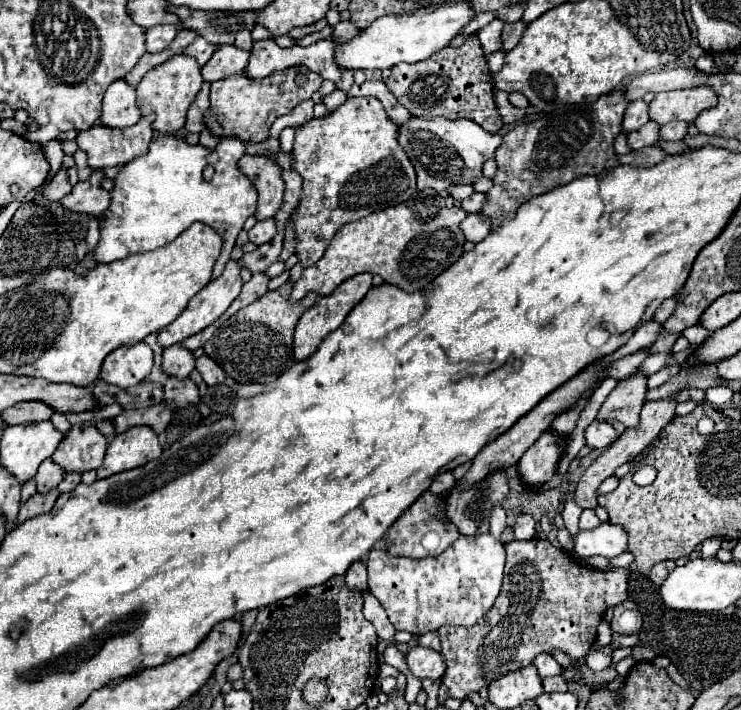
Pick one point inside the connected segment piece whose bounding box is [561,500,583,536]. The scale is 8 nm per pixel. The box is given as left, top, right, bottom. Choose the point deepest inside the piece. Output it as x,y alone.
571,514

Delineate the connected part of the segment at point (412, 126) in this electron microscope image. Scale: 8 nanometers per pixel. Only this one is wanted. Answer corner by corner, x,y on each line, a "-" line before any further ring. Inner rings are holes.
413,118
411,122
399,126
399,144
403,144
409,160
417,170
417,188
433,188
437,192
447,192
455,184
473,184
481,172
483,164
495,158
495,150
501,146
501,136
483,130
471,120
423,120

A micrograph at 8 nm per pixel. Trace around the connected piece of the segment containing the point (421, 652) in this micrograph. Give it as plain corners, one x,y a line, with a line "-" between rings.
421,646
411,648
409,654
405,656
405,662
407,662
411,674
419,680
423,680
423,678
439,680
445,672
443,656
431,648
421,648

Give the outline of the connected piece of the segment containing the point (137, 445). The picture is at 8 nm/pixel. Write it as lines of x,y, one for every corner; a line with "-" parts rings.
135,426
117,434
109,444
103,464
97,468
97,478
109,478
113,474
139,468
161,456
163,448
157,440
157,434
147,426

